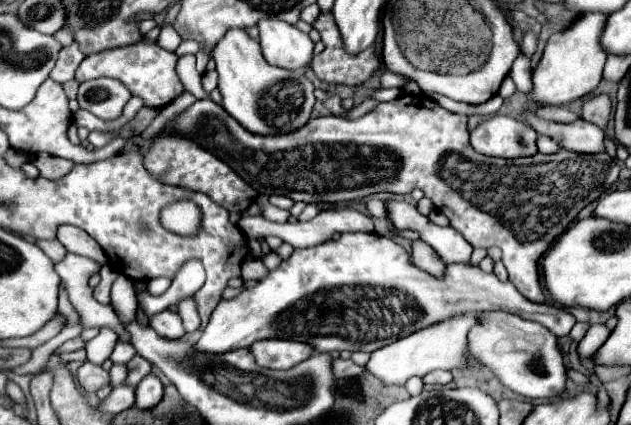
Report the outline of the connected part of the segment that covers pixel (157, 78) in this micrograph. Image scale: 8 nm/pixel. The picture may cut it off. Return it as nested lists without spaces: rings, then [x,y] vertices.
[[[139,43],[139,45],[107,49],[107,51],[85,55],[75,72],[75,79],[79,83],[99,77],[119,79],[133,95],[143,97],[147,107],[159,109],[183,93],[183,85],[175,73],[175,63],[177,63],[175,53],[169,53],[155,43]]]

